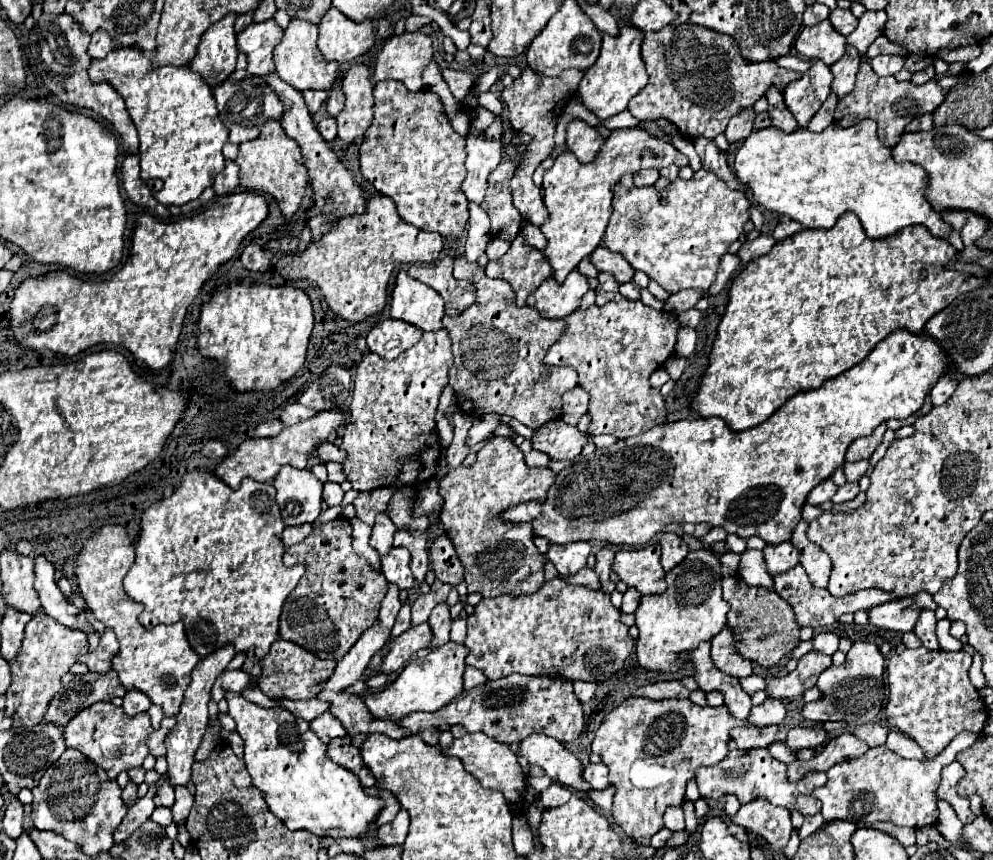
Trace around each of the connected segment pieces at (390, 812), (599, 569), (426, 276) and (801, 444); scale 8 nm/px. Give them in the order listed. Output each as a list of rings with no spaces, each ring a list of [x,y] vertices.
[[[376,786],[374,788],[366,788],[366,790],[370,790],[370,794],[378,794],[378,796],[382,796],[384,800],[386,800],[386,808],[382,810],[382,814],[378,816],[378,826],[380,824],[386,824],[386,822],[390,822],[396,814],[398,814],[398,810],[400,810],[400,804],[398,804],[398,800],[396,800],[396,796],[390,792],[390,790],[378,790]]]
[[[602,548],[596,552],[596,574],[600,576],[600,583],[602,590],[608,594],[611,594],[616,585],[610,582],[610,566],[612,566],[612,560],[614,560],[614,550],[610,548]]]
[[[444,256],[442,260],[434,262],[430,266],[412,266],[408,270],[408,274],[412,278],[434,288],[444,298],[448,316],[464,312],[476,300],[474,286],[470,282],[452,278],[452,264],[454,264],[454,258]]]
[[[896,330],[846,374],[830,378],[818,390],[796,394],[766,422],[750,430],[732,432],[720,418],[694,418],[656,426],[606,450],[596,450],[558,472],[544,504],[524,502],[500,512],[500,516],[512,524],[530,522],[534,536],[546,538],[550,544],[600,540],[616,546],[646,546],[668,522],[708,522],[742,538],[760,536],[766,544],[782,544],[790,540],[794,526],[802,518],[802,506],[810,490],[844,464],[848,446],[858,436],[872,434],[876,426],[890,418],[916,414],[928,390],[948,368],[946,356],[942,356],[940,346],[932,338]]]

